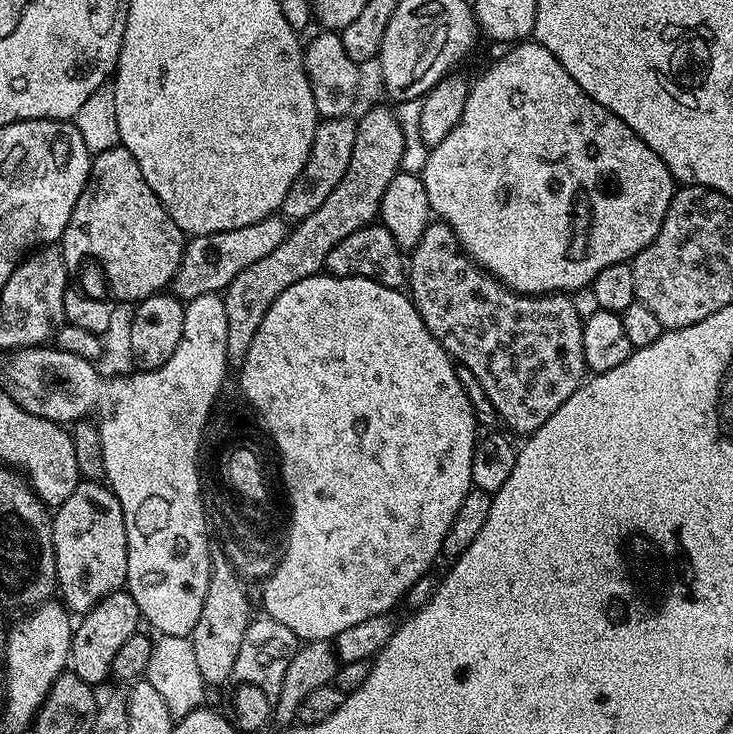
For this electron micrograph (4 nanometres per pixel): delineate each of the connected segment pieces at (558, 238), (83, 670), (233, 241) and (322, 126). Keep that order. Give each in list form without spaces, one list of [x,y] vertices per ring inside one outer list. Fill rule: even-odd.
[[[520,42],[505,52],[508,53],[498,57],[476,81],[471,81],[466,110],[462,110],[458,126],[454,126],[446,138],[435,141],[429,151],[422,171],[428,207],[450,226],[464,255],[496,280],[501,280],[511,292],[519,292],[521,296],[576,294],[579,288],[587,289],[594,277],[606,270],[606,266],[631,261],[656,237],[672,201],[674,181],[666,162],[662,162],[662,158],[658,158],[658,154],[654,154],[654,150],[650,150],[650,146],[646,146],[646,142],[642,142],[642,138],[638,138],[638,134],[634,134],[634,130],[630,130],[622,118],[590,99],[582,86],[578,86],[578,82],[574,82],[574,78],[562,70],[562,62],[558,62],[550,50],[535,42]]]
[[[121,590],[112,592],[106,598],[102,598],[97,604],[79,617],[72,633],[72,653],[68,655],[70,671],[82,682],[99,686],[104,679],[112,676],[112,663],[114,654],[118,654],[121,646],[137,635],[141,627],[142,617],[138,610],[138,602],[127,592]]]
[[[279,215],[267,216],[257,224],[242,226],[238,230],[215,232],[209,236],[194,236],[185,243],[184,257],[178,266],[170,288],[181,300],[187,302],[202,294],[220,294],[246,266],[254,266],[258,258],[266,258],[270,250],[278,250],[284,237],[290,231],[289,225]]]
[[[348,118],[338,120],[321,119],[316,126],[314,142],[308,155],[308,161],[302,173],[303,182],[297,182],[290,186],[286,198],[282,202],[279,215],[288,222],[305,220],[326,198],[330,198],[330,190],[346,174],[346,166],[350,166],[350,154],[354,150],[354,138],[356,129],[353,121]],[[304,183],[308,184],[304,184]]]

